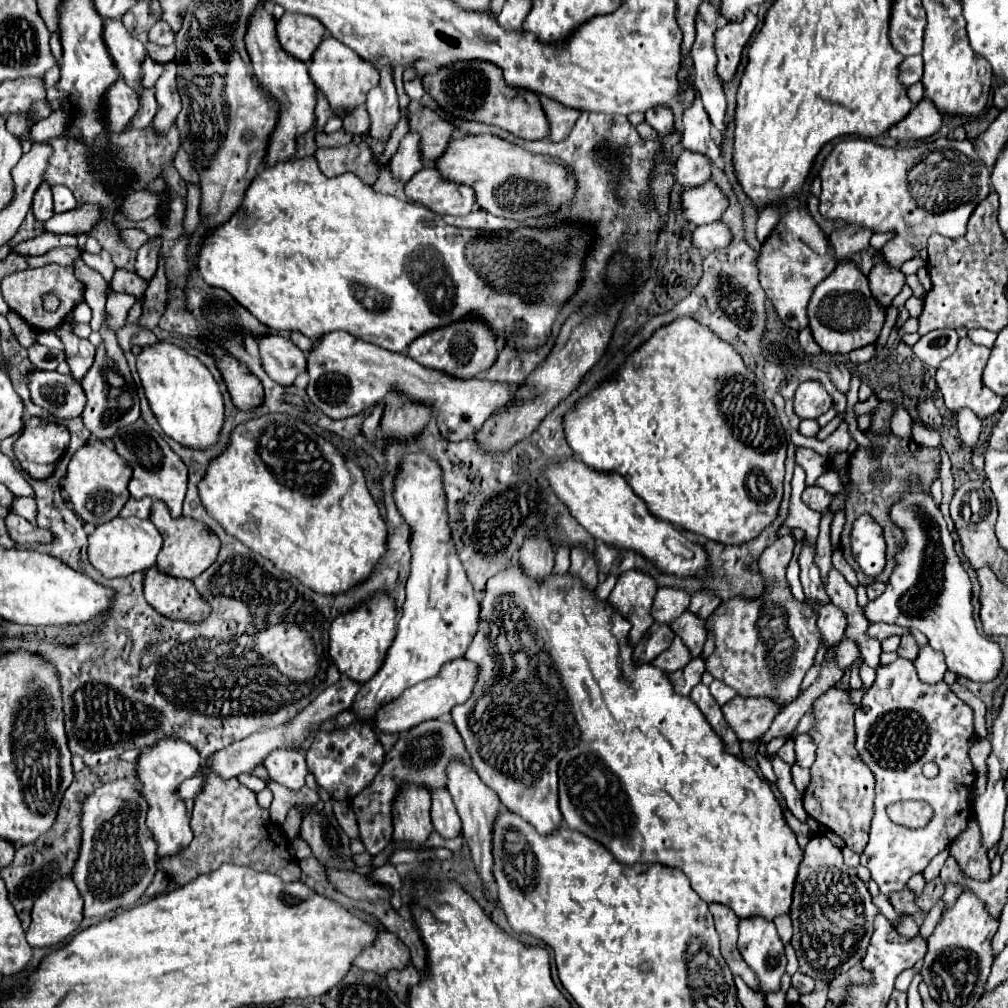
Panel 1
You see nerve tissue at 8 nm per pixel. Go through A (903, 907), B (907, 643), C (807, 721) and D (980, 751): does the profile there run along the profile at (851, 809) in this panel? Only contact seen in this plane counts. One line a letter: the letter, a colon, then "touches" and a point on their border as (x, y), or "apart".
A: apart
B: apart
C: touches (814, 717)
D: apart

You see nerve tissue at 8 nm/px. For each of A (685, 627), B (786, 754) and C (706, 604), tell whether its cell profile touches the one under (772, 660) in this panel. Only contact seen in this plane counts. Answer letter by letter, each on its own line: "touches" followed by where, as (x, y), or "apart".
A: touches (705, 628)
B: apart
C: touches (712, 612)

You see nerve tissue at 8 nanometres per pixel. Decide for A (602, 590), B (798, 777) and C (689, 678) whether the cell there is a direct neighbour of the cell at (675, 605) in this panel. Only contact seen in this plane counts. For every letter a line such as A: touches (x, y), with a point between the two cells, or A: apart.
A: apart
B: apart
C: apart

